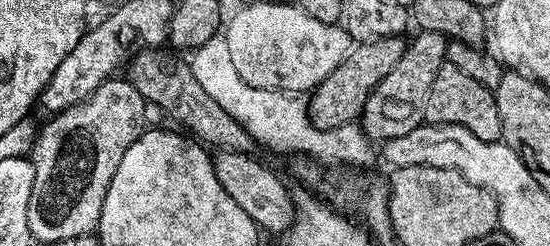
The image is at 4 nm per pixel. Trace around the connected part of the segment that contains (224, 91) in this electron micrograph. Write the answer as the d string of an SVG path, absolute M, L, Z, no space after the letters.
M215 36L206 40L194 50L191 56L193 58L190 58L190 65L198 84L202 84L202 89L214 100L218 100L218 104L222 104L222 108L226 108L226 112L230 112L230 116L234 116L234 120L238 120L242 128L246 128L246 132L250 132L253 143L260 145L261 142L262 145L269 146L280 154L313 154L316 158L329 158L332 161L329 163L332 164L351 164L356 168L368 168L364 166L371 164L374 146L359 125L349 124L333 130L319 130L314 128L314 124L308 119L308 103L303 97L295 93L285 93L282 90L263 90L246 84L234 68L229 45L224 36Z

